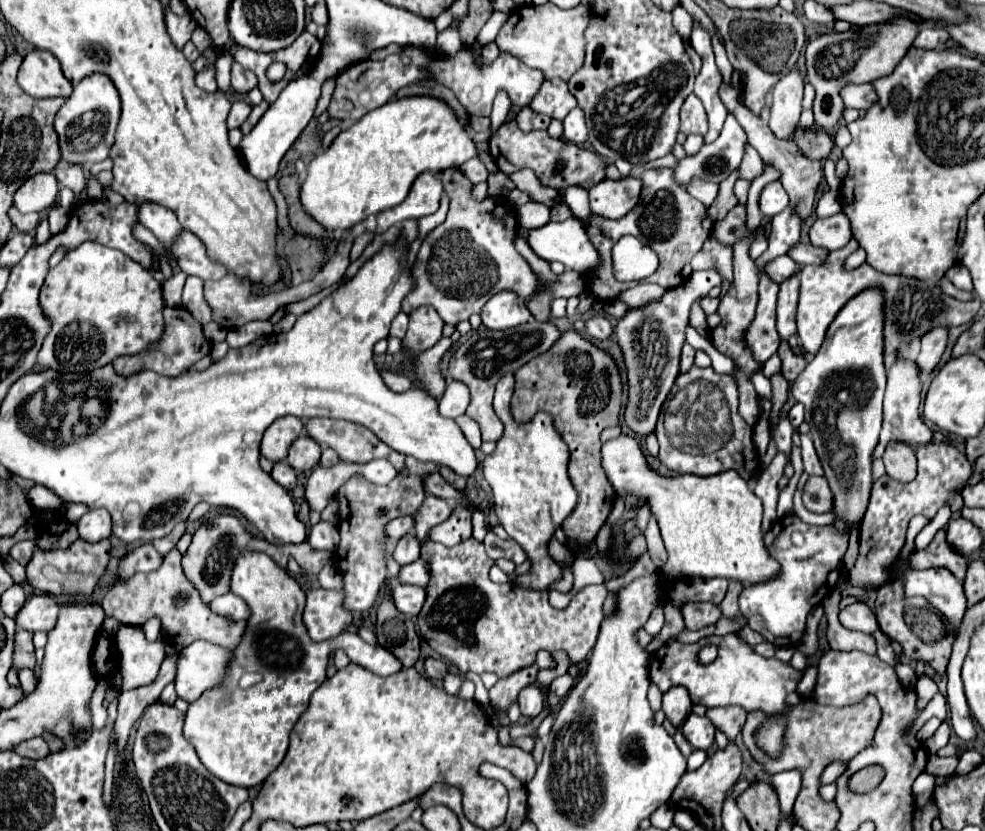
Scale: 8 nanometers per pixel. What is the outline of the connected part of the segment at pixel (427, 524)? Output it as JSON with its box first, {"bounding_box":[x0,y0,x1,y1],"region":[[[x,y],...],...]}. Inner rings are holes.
{"bounding_box":[415,496,451,542],"region":[[[427,496],[421,504],[421,510],[415,514],[415,538],[423,542],[429,536],[429,530],[441,522],[445,522],[451,514],[451,506],[437,496]]]}

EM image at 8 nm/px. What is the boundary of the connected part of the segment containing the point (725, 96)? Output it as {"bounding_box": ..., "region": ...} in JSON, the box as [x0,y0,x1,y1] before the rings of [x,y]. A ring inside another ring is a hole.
{"bounding_box":[719,84,823,220],"region":[[[721,84],[721,86],[719,86],[719,96],[721,96],[721,102],[725,104],[727,112],[733,114],[733,116],[737,118],[737,122],[745,128],[745,132],[747,132],[747,136],[749,136],[749,144],[761,154],[763,162],[769,162],[769,166],[775,166],[775,170],[779,170],[779,174],[781,174],[779,182],[781,182],[783,188],[787,190],[787,194],[789,194],[791,204],[795,206],[795,210],[797,210],[797,212],[801,214],[801,218],[805,220],[805,218],[813,212],[815,190],[817,190],[817,184],[823,180],[823,166],[821,166],[821,162],[805,158],[805,156],[799,152],[799,148],[797,148],[797,144],[795,144],[793,140],[777,138],[777,136],[769,130],[767,122],[763,122],[761,116],[753,114],[753,112],[745,106],[745,102],[741,102],[741,90],[735,88],[733,84]]]}

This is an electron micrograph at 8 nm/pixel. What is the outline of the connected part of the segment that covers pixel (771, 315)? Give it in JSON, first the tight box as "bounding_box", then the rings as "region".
{"bounding_box":[745,276,779,364],"region":[[[767,276],[759,278],[759,306],[757,316],[749,330],[745,332],[745,340],[753,350],[757,362],[765,364],[769,356],[773,356],[779,348],[779,334],[775,330],[775,304],[777,304],[779,284],[769,280]]]}

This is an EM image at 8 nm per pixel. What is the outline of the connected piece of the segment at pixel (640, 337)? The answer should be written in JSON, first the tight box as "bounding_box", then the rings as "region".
{"bounding_box":[615,270,723,436],"region":[[[715,270],[693,272],[681,286],[665,290],[665,294],[659,300],[643,304],[641,308],[629,308],[627,314],[617,322],[615,334],[623,352],[629,380],[625,424],[631,432],[639,436],[649,436],[655,430],[661,406],[667,400],[669,390],[673,388],[673,382],[679,374],[681,348],[685,344],[685,330],[689,326],[691,304],[707,296],[707,292],[717,284],[723,284],[723,278]]]}

